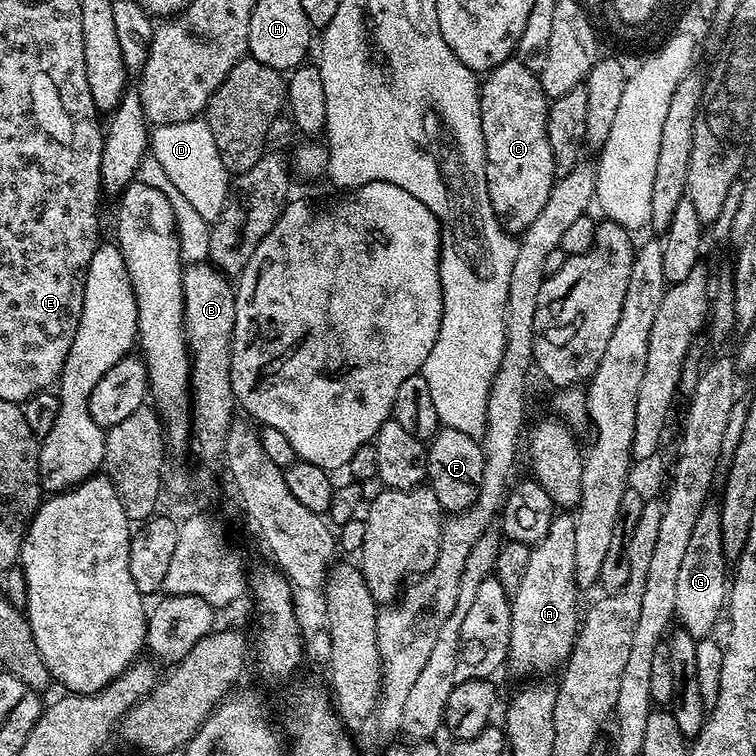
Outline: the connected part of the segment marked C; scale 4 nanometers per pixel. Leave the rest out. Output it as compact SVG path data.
M518 59L507 60L505 64L500 64L491 72L483 77L480 84L480 117L482 118L482 138L486 146L486 186L490 194L490 202L494 214L498 218L500 225L510 234L519 234L530 226L530 222L534 222L534 218L538 218L542 206L546 206L546 198L550 198L550 190L553 184L556 183L558 177L554 170L554 154L550 154L550 138L546 134L546 122L548 121L548 106L550 100L545 96L542 86L540 85L537 73L526 70L526 66L522 66L522 62Z

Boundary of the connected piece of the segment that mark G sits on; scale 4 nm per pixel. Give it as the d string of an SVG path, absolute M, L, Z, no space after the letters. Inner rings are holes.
M715 503L704 505L702 514L690 534L690 543L682 566L678 569L678 587L674 597L675 619L679 627L687 630L696 640L711 637L716 623L721 623L722 613L730 591L730 561L724 557L722 550L722 522L720 509Z

